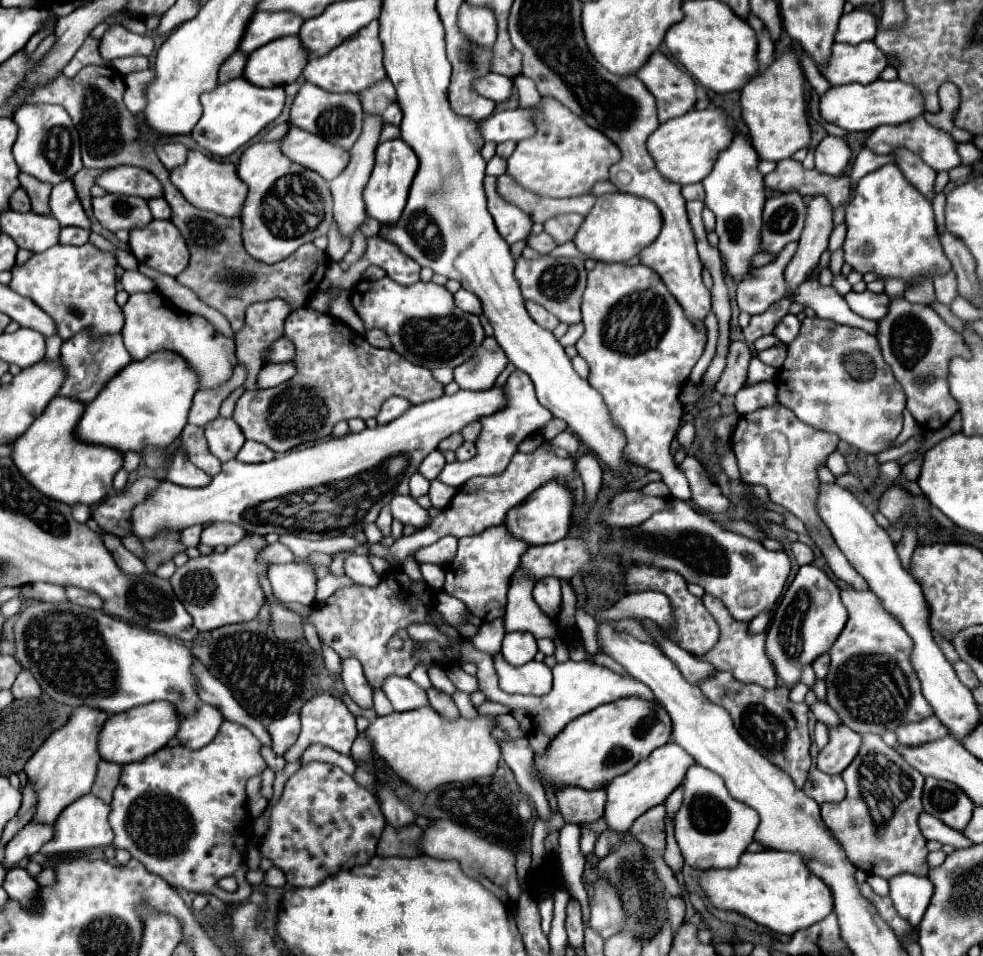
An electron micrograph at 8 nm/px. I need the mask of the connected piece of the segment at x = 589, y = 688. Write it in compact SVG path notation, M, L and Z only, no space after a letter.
M466 639L460 641L460 651L448 653L448 655L454 657L456 661L460 661L460 663L462 661L474 661L478 665L478 675L476 677L480 681L480 691L486 695L486 699L506 705L510 709L510 713L514 715L514 719L518 721L520 729L522 729L522 721L526 721L528 731L540 731L544 735L556 735L566 727L566 723L570 723L578 715L584 715L584 713L592 711L598 705L612 703L612 701L622 699L622 697L640 697L640 699L644 699L652 705L660 705L658 699L654 697L654 693L650 691L650 687L646 687L644 683L640 683L636 679L630 679L630 677L616 675L608 667L594 665L594 663L588 663L588 661L572 661L570 659L566 663L556 663L554 669L552 669L552 673L554 673L552 691L544 697L530 697L530 695L510 695L510 693L502 691L500 685L498 685L496 669L494 669L494 657L476 651L470 643L466 643Z

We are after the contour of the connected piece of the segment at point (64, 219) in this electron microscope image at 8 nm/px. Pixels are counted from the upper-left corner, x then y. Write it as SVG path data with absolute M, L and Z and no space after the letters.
M64 179L62 183L54 185L50 193L50 209L62 227L74 225L74 227L90 229L90 219L78 199L72 179Z

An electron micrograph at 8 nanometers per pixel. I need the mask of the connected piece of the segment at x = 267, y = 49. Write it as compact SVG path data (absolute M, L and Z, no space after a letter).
M296 35L280 37L248 55L242 77L256 87L284 87L300 77L308 59Z

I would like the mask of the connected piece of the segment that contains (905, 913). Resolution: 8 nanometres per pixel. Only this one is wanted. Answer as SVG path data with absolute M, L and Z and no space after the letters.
M900 873L890 883L890 897L894 901L894 907L900 917L904 917L912 927L916 927L930 903L930 897L934 893L934 885L928 877L912 875L912 873Z

